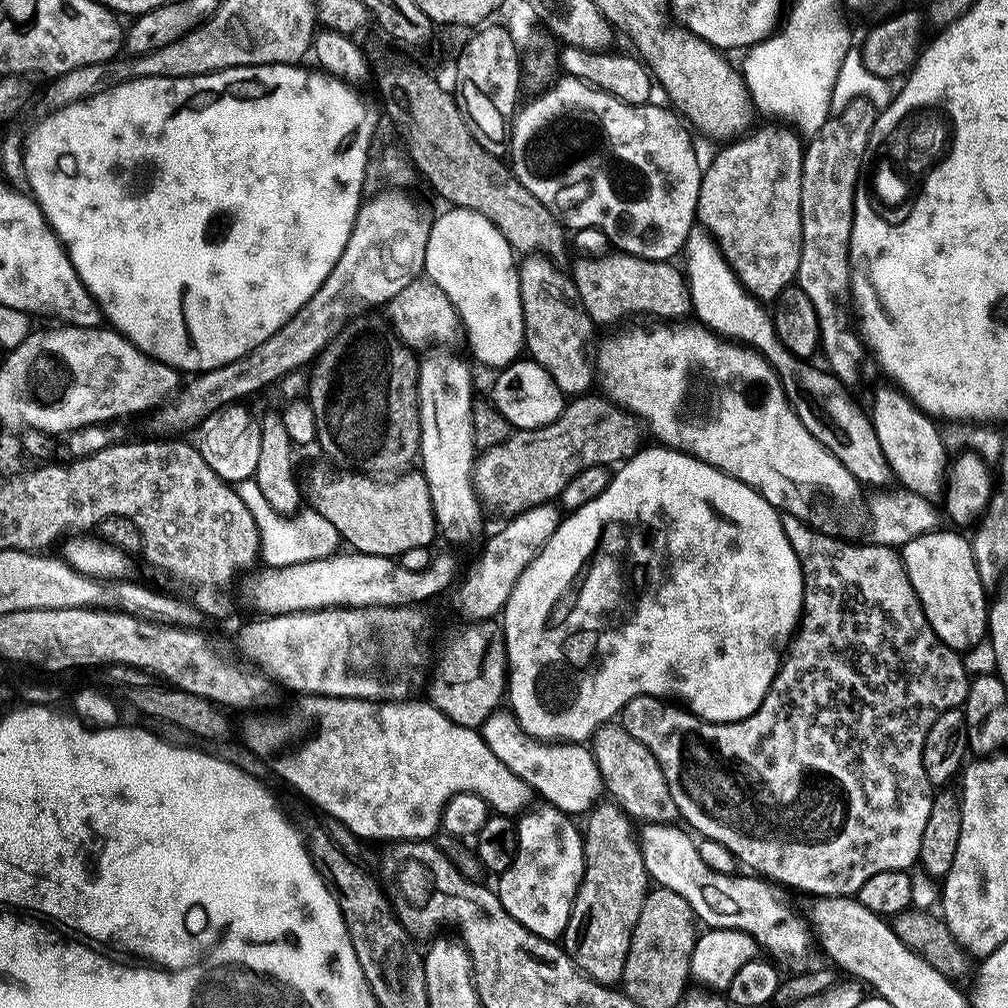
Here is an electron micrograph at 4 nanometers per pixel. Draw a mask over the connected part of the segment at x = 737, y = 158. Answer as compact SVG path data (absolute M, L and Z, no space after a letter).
M772 122L765 124L768 124L765 128L757 127L745 138L721 147L724 149L709 164L707 161L700 178L696 219L720 248L725 262L748 295L760 302L772 302L783 288L795 281L802 254L800 191L804 151L801 137L795 131Z

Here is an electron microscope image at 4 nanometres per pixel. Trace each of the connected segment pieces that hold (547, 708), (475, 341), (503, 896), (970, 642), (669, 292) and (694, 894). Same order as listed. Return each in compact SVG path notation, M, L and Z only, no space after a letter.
M655 446L656 448L641 447L635 456L623 461L615 469L609 485L592 501L586 502L581 508L575 509L571 514L565 515L559 526L554 530L552 537L544 543L544 547L533 556L532 561L526 566L526 570L518 578L514 590L510 594L508 603L502 609L504 616L504 629L502 635L504 638L504 651L508 653L508 674L506 677L506 700L509 700L510 711L520 724L523 725L524 731L531 733L537 739L556 739L560 742L584 742L591 737L595 728L600 723L607 723L615 714L623 713L635 696L659 696L661 698L671 698L679 702L689 712L700 717L702 720L711 720L714 724L729 724L735 720L745 720L750 714L758 710L758 706L764 701L764 696L770 690L774 682L777 670L780 669L782 657L797 631L800 623L800 613L804 607L804 579L800 569L800 560L794 554L786 534L782 530L780 521L781 513L766 498L762 498L750 486L746 486L741 480L736 480L732 476L727 476L725 472L719 472L714 466L702 462L696 456L689 456L687 452L677 452L676 449L667 446Z
M449 207L448 212L441 214L437 220L431 221L429 230L429 241L425 248L425 262L423 271L426 273L427 279L437 284L441 290L448 296L449 300L455 305L459 312L459 323L462 325L462 332L468 335L468 348L472 351L472 356L480 364L485 364L488 368L499 370L512 363L521 355L522 345L524 342L524 315L522 314L522 298L520 297L520 283L518 282L518 260L514 255L512 247L506 242L506 238L502 238L502 234L487 220L482 218L482 214L474 214L474 210L466 210L465 208Z
M533 807L519 817L516 853L512 864L499 873L498 895L502 906L506 906L526 930L538 934L543 940L556 942L568 931L576 891L584 876L584 842L581 829L572 825L571 815L558 808L543 807Z
M933 530L914 538L908 544L903 545L902 555L906 566L906 574L918 594L920 605L930 622L930 626L938 634L938 638L943 644L964 654L967 653L967 648L972 648L980 639L985 639L988 630L990 604L987 599L984 601L986 589L978 578L978 566L974 562L969 537L967 535L959 536L956 532L940 531Z
M619 250L611 251L605 256L584 256L570 268L575 295L580 295L579 303L593 321L616 320L619 316L630 312L649 312L650 315L656 316L652 318L680 318L683 317L680 315L684 311L688 312L692 308L689 281L679 267L675 268L675 263L666 260L647 260Z
M649 822L643 827L644 829L641 832L639 829L638 832L640 853L649 877L659 887L680 894L699 917L708 912L710 917L715 919L732 919L739 914L736 910L736 896L732 896L732 892L736 892L736 884L728 884L728 874L710 870L710 866L702 862L697 841L695 839L692 841L693 837L683 827L676 828L675 823L651 824Z

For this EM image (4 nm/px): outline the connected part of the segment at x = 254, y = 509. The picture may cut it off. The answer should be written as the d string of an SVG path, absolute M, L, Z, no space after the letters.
M254 478L237 483L236 491L255 522L260 538L260 556L262 560L264 558L265 565L280 567L297 564L298 561L320 560L322 557L337 553L339 549L337 546L340 546L342 542L338 530L332 522L326 521L326 518L316 511L309 509L307 511L308 522L302 524L296 522L297 519L279 514L268 504L268 500Z

